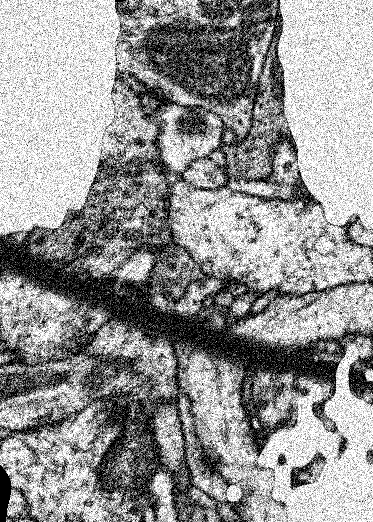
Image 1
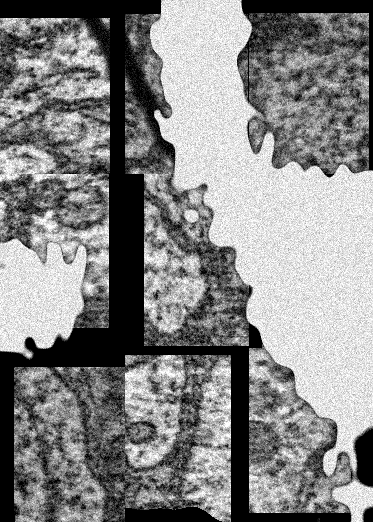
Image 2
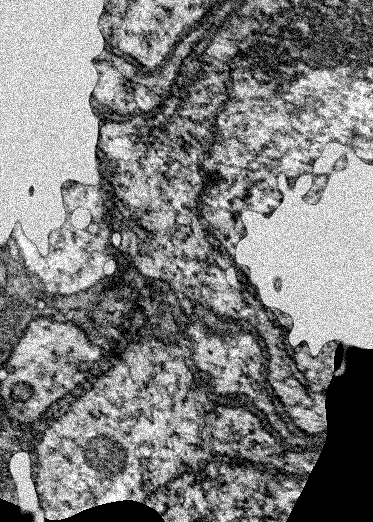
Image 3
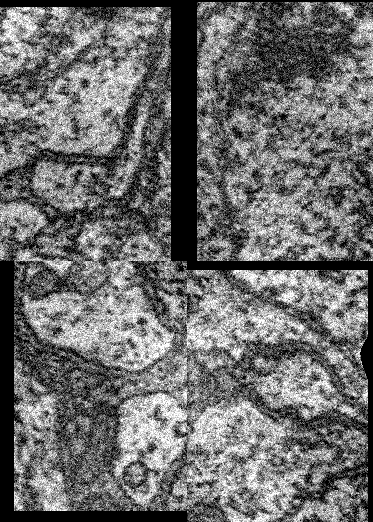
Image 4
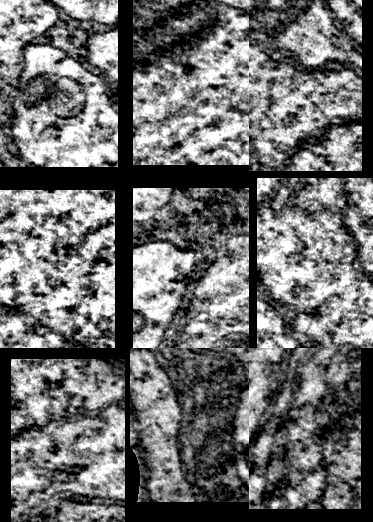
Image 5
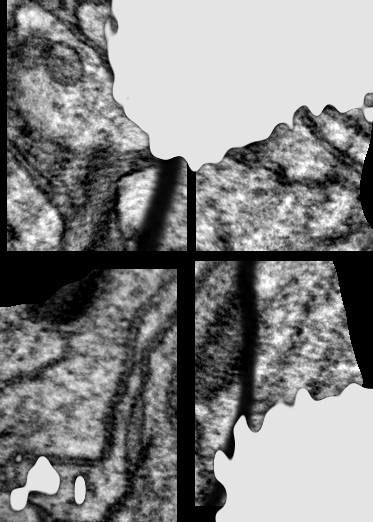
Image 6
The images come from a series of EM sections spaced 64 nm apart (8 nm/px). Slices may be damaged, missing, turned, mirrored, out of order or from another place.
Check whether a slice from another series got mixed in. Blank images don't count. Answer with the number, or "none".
1

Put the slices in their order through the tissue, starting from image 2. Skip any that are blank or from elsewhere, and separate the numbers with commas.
2, 6, 5, 3, 4

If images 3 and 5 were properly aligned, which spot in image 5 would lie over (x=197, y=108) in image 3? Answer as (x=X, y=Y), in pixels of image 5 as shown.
(x=301, y=496)

